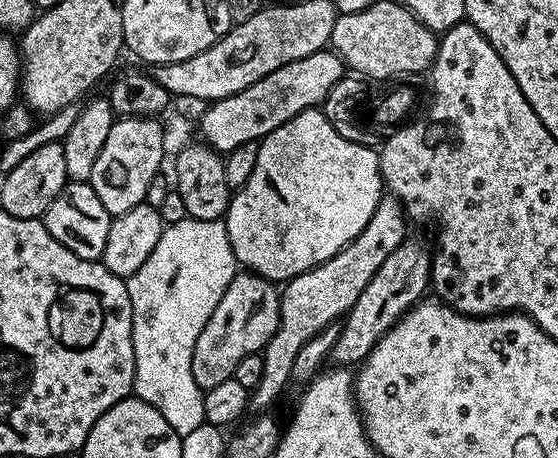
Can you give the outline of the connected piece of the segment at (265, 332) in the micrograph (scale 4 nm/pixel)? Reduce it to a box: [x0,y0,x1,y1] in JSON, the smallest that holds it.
[191,271,280,390]

